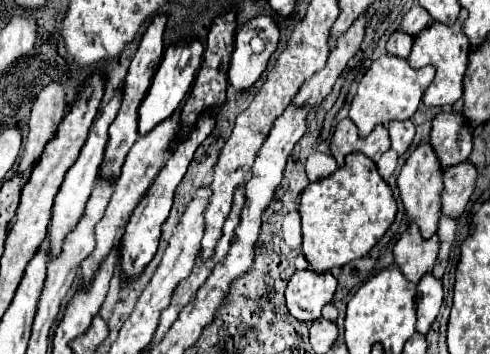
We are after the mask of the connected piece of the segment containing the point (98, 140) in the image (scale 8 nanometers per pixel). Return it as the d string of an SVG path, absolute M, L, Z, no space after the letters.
M121 88L115 92L115 96L103 106L101 114L95 118L93 126L89 128L89 136L85 140L85 146L81 148L79 152L79 158L75 160L75 164L69 168L57 196L55 196L55 204L53 204L53 218L51 218L51 226L49 226L49 234L47 234L47 242L49 242L49 248L51 248L51 258L59 256L61 252L61 244L65 240L65 236L75 228L75 224L79 222L83 210L85 210L85 202L89 198L89 192L93 190L95 182L97 182L97 176L99 176L99 166L103 162L103 154L105 154L105 146L107 146L107 140L109 140L109 126L111 122L115 120L117 112L119 112L119 106L121 106Z

